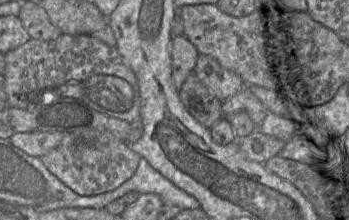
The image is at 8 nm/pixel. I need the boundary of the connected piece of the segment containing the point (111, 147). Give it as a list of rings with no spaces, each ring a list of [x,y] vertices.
[[[90,130],[73,135],[79,136],[66,136],[57,148],[40,159],[50,173],[76,194],[92,197],[111,192],[130,179],[137,170],[142,156],[110,132]]]

